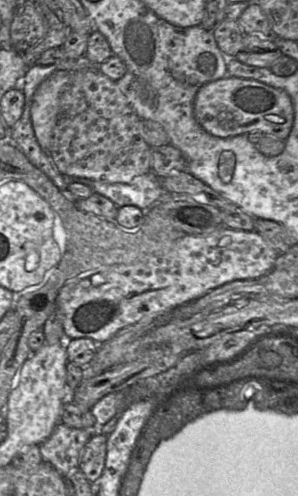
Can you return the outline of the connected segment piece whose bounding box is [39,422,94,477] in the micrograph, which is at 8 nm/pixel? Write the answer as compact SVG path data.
M59 422L48 439L39 445L42 461L53 466L65 477L72 469L79 467L82 450L93 434L94 431L68 427Z

